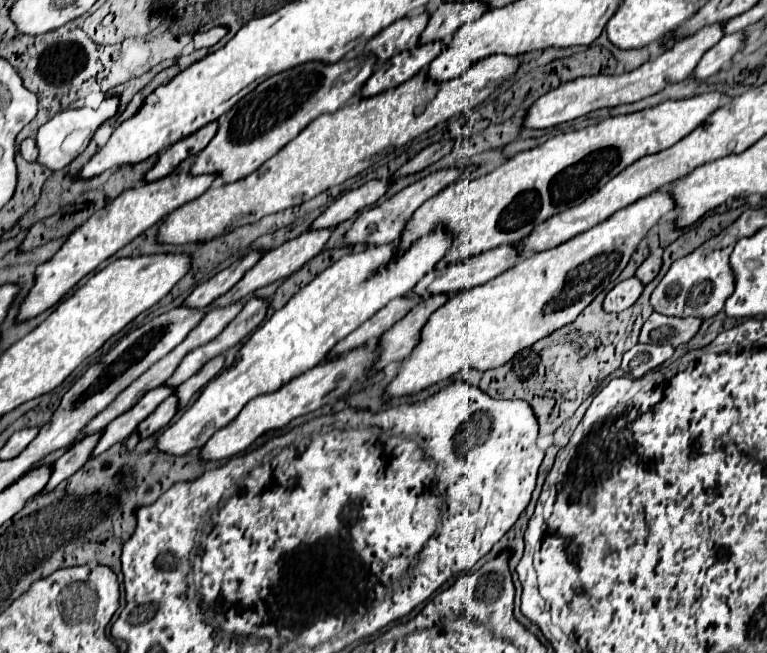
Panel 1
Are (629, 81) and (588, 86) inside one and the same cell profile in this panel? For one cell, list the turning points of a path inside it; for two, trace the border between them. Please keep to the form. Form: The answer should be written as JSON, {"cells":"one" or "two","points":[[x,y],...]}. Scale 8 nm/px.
{"cells":"one","points":[[609,87]]}

